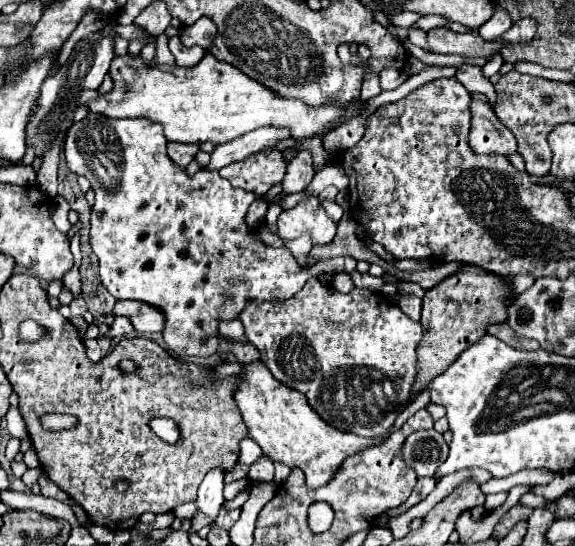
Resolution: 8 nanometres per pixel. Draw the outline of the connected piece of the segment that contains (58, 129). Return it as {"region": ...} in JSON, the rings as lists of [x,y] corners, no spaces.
{"region":[[[133,24],[129,26],[113,26],[113,30],[109,34],[91,34],[83,40],[77,42],[77,46],[73,48],[67,64],[55,74],[55,76],[47,76],[45,82],[43,82],[43,88],[41,88],[41,96],[39,96],[39,110],[37,114],[33,116],[33,120],[27,124],[27,140],[35,146],[35,152],[37,156],[45,154],[43,158],[43,166],[41,170],[37,172],[37,182],[35,186],[47,194],[49,198],[55,198],[57,196],[57,166],[59,166],[59,152],[63,148],[63,142],[65,142],[65,132],[67,128],[71,126],[71,120],[73,120],[73,112],[77,108],[77,100],[79,100],[79,94],[87,88],[91,90],[97,90],[103,82],[103,78],[107,75],[111,60],[115,58],[115,36],[119,38],[129,38],[133,36],[133,30],[135,30],[135,38],[147,38],[147,34],[143,34],[143,30],[135,28]]]}

